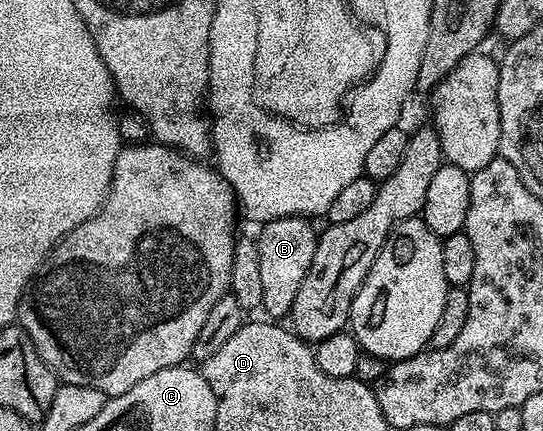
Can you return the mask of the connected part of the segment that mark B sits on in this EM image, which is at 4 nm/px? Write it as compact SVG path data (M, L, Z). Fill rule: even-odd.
M307 219L268 220L257 236L259 258L261 259L261 303L262 312L271 319L283 319L301 291L301 283L313 263L313 251L317 251L319 233Z

